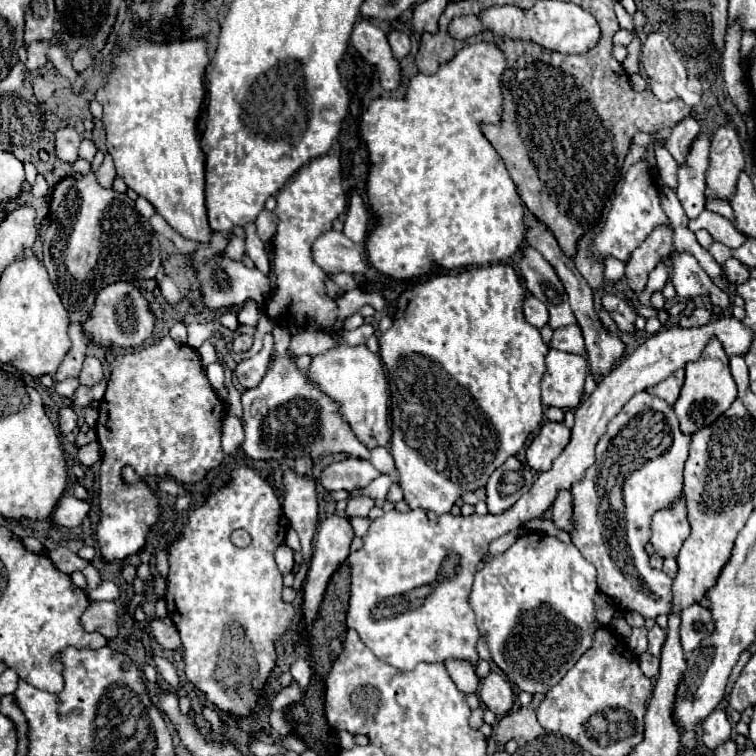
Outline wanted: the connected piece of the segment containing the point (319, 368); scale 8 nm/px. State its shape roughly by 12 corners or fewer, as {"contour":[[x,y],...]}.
{"contour":[[365,345],[315,355],[309,377],[369,449],[389,445],[389,385]]}

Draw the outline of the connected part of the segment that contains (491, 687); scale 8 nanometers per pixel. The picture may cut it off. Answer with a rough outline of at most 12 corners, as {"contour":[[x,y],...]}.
{"contour":[[499,673],[481,681],[479,697],[497,717],[513,707],[511,683]]}

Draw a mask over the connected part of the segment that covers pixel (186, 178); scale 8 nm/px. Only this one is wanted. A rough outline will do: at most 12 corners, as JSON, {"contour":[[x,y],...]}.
{"contour":[[133,39],[105,87],[121,177],[203,247],[203,39]]}

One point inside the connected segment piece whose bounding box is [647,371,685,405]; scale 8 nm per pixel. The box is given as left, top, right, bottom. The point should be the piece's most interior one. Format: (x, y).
(669, 389)

